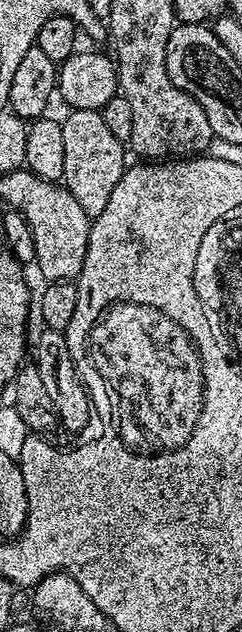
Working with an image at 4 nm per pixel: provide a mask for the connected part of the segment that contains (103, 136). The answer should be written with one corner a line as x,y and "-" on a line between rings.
91,109
70,110
66,119
60,120
63,129
63,185
79,201
83,213
87,213
90,220
97,219
99,213
107,205
115,185
119,185
119,177
123,177
127,160
126,144
120,143
107,129
99,111

